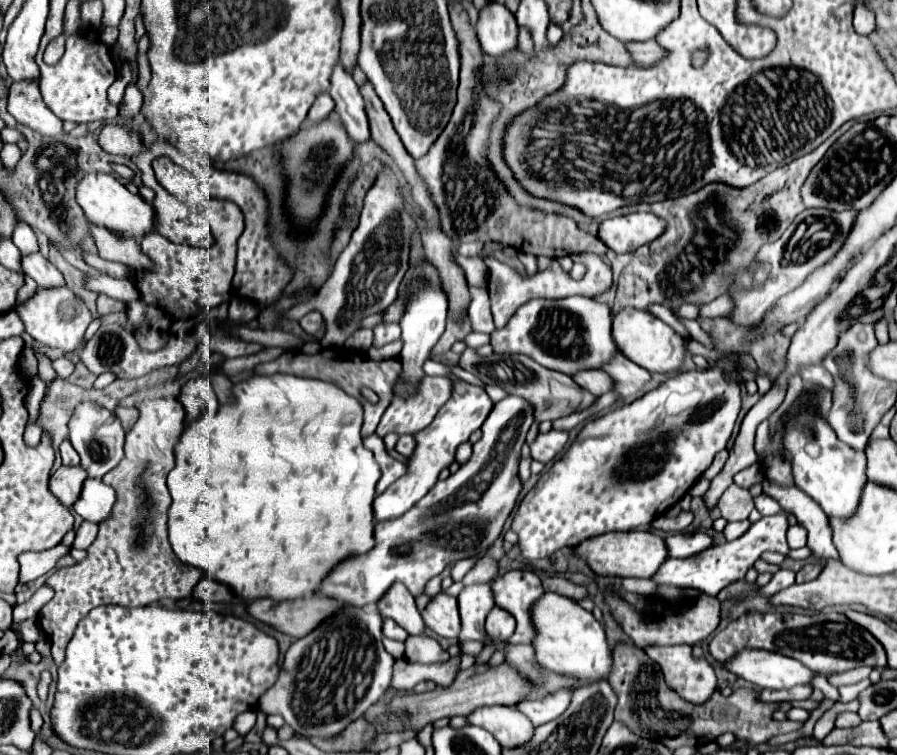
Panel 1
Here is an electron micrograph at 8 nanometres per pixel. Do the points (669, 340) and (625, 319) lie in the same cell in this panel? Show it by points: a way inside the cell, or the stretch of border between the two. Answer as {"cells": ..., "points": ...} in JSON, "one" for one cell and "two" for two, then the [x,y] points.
{"cells":"one","points":[[662,343]]}

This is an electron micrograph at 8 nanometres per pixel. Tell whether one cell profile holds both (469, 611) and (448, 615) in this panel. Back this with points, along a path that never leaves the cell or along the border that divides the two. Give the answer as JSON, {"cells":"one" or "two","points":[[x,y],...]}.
{"cells":"two","points":[[457,598],[460,618],[462,621],[462,631],[460,632],[460,636],[458,639]]}

